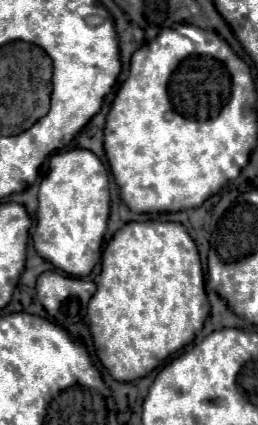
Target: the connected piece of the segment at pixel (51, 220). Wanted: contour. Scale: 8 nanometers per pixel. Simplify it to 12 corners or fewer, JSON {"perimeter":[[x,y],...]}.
{"perimeter":[[58,152],[40,184],[36,252],[86,278],[110,212],[106,168]]}

